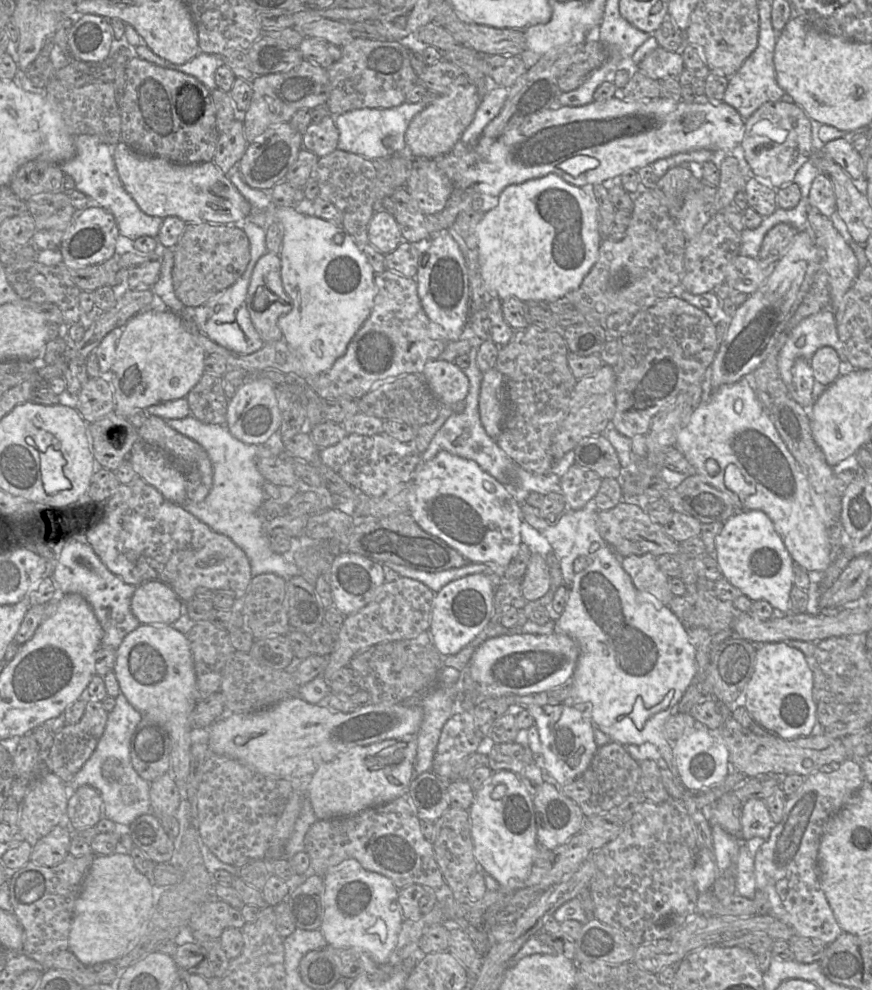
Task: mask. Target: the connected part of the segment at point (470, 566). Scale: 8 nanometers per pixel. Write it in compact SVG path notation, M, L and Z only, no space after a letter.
M468 562L462 567L437 573L420 572L406 567L398 568L398 574L400 575L399 577L407 577L417 580L431 589L434 594L454 580L460 579L467 575L479 573L489 576L494 585L494 588L496 588L502 582L502 578L493 573L487 565L479 563Z

